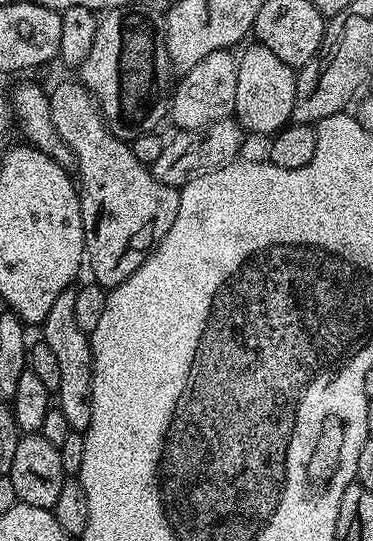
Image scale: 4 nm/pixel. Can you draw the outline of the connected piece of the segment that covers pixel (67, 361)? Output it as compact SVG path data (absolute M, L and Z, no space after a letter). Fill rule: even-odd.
M76 290L60 293L48 317L40 324L41 338L52 349L60 365L60 389L56 392L56 406L62 410L72 431L86 432L92 421L92 377L94 358L90 352L90 336L76 325Z

